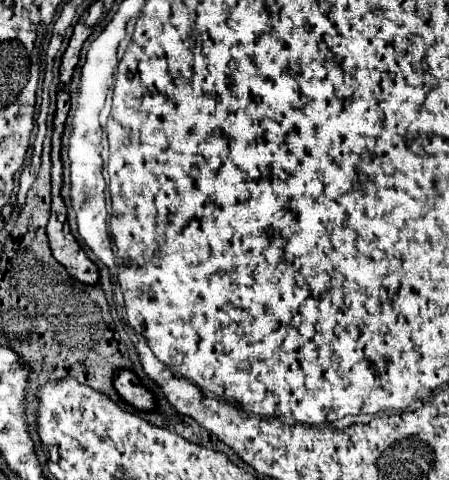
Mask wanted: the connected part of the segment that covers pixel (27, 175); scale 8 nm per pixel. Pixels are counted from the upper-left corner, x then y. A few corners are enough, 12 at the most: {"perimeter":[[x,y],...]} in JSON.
{"perimeter":[[33,164],[21,172],[21,186],[17,192],[19,204],[23,204],[25,194],[35,182]]}

